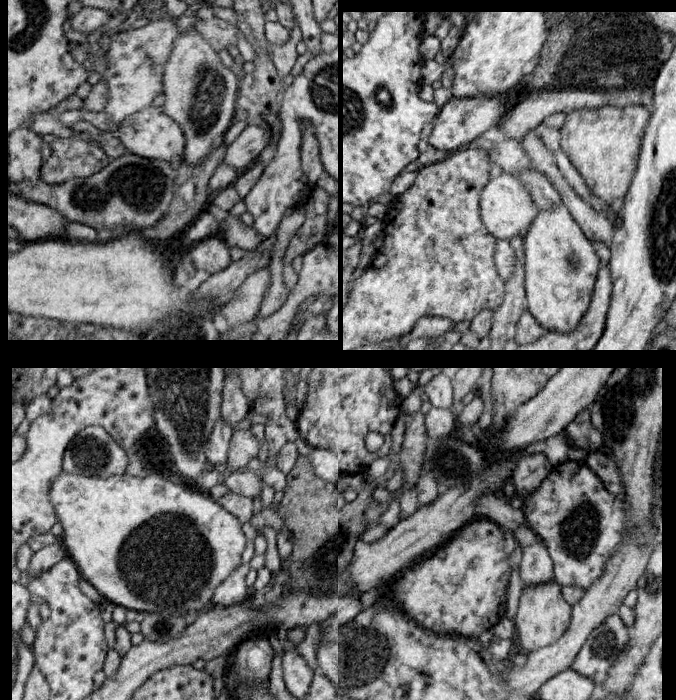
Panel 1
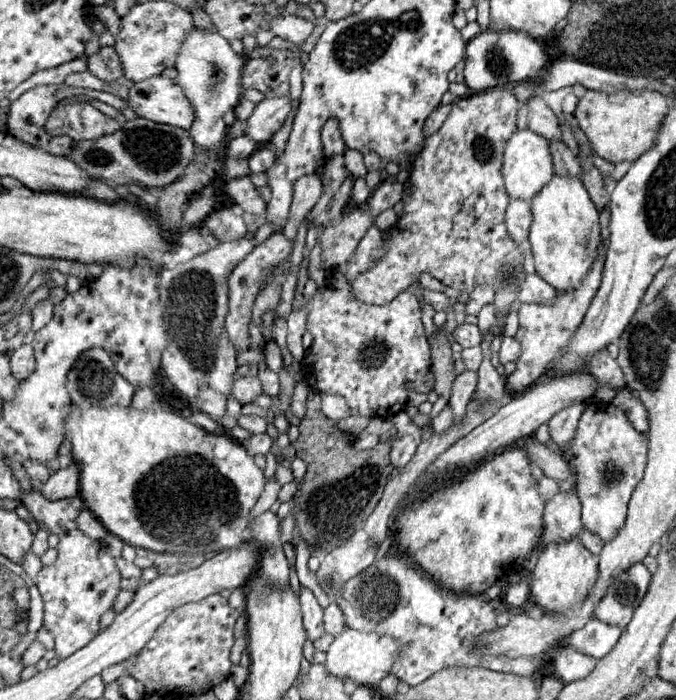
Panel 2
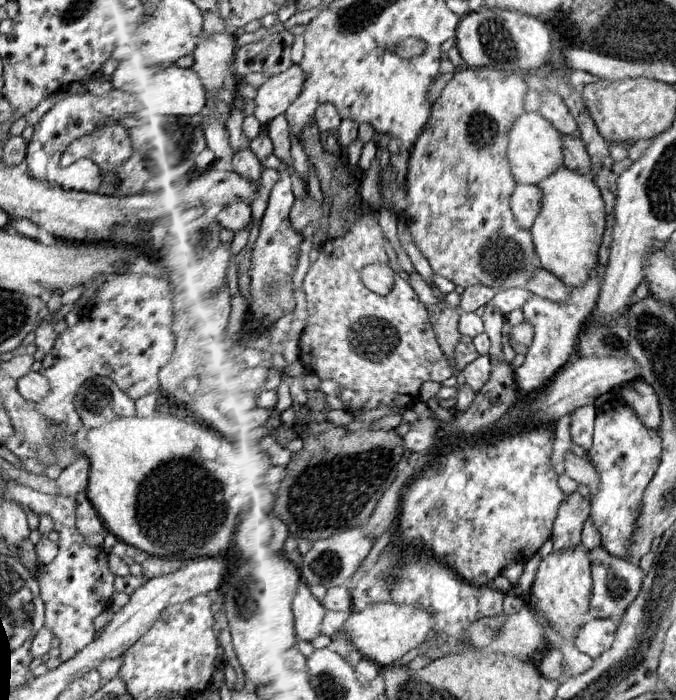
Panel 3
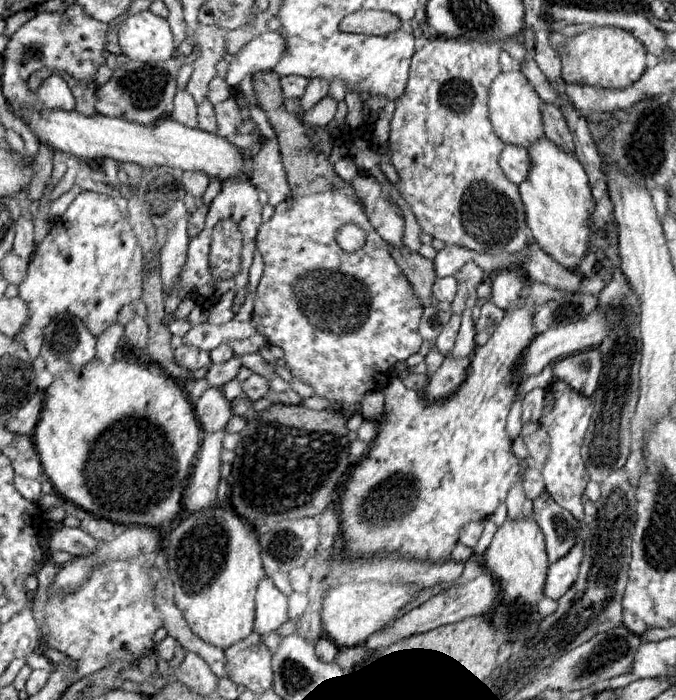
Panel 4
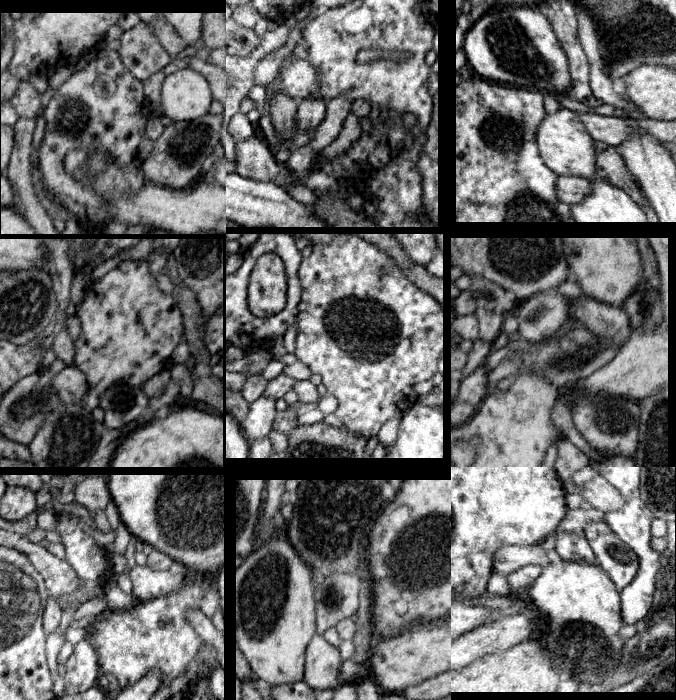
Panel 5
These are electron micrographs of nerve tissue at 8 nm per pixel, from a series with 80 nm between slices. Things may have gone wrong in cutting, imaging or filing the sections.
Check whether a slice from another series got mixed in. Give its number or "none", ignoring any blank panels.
none

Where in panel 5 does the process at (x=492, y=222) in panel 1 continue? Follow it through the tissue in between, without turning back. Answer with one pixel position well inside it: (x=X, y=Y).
(x=566, y=148)

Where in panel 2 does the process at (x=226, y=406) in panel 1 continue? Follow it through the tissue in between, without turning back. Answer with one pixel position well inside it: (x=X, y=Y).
(x=249, y=278)

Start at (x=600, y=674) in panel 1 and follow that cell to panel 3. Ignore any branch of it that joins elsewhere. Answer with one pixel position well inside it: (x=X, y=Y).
(x=615, y=583)

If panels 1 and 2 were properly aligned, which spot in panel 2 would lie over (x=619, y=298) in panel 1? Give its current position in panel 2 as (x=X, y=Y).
(x=619, y=249)

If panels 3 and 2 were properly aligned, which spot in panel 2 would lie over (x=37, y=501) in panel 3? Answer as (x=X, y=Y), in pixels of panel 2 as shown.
(x=35, y=500)

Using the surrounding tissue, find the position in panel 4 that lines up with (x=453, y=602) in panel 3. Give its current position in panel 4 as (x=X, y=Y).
(x=412, y=580)

